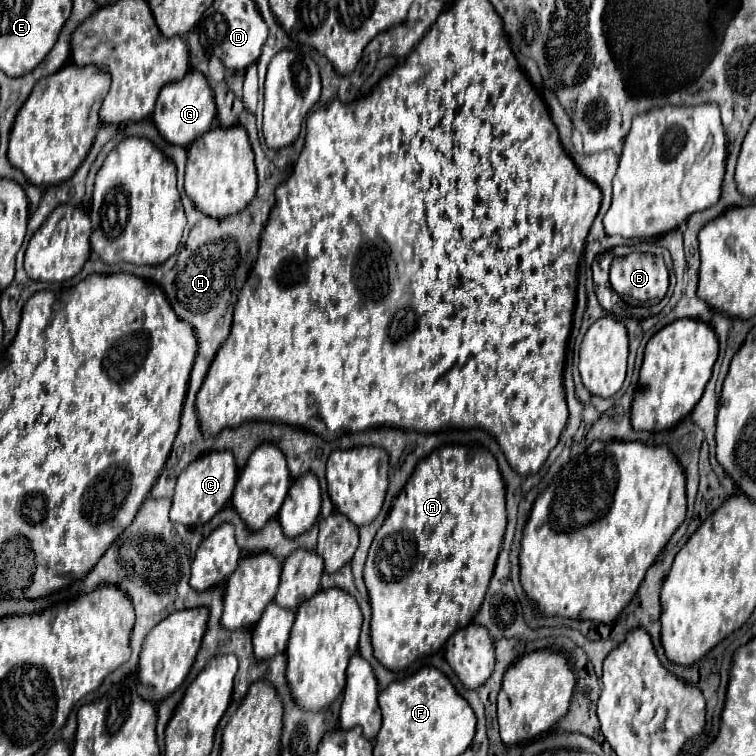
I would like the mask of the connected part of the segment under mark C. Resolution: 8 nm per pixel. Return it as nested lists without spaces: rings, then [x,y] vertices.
[[[211,451],[191,463],[177,479],[173,505],[171,505],[171,521],[181,525],[199,525],[207,523],[217,511],[221,511],[231,499],[233,487],[237,481],[237,465],[231,451]]]

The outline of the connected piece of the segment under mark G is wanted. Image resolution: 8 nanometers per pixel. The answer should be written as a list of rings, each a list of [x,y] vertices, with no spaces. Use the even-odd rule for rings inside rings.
[[[191,69],[181,81],[167,83],[167,87],[163,87],[163,91],[159,93],[157,105],[155,105],[155,113],[153,113],[153,121],[161,137],[167,143],[179,145],[179,147],[189,147],[199,135],[207,133],[211,129],[213,119],[215,119],[213,91],[205,75],[195,69]]]

